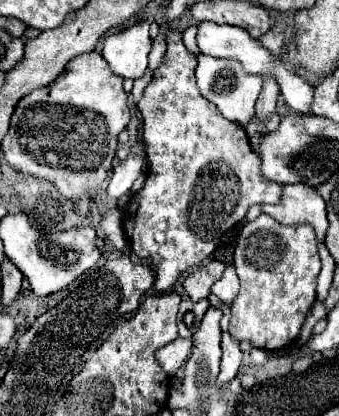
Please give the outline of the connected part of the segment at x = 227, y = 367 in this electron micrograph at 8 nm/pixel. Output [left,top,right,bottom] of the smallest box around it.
[217,332,243,388]

